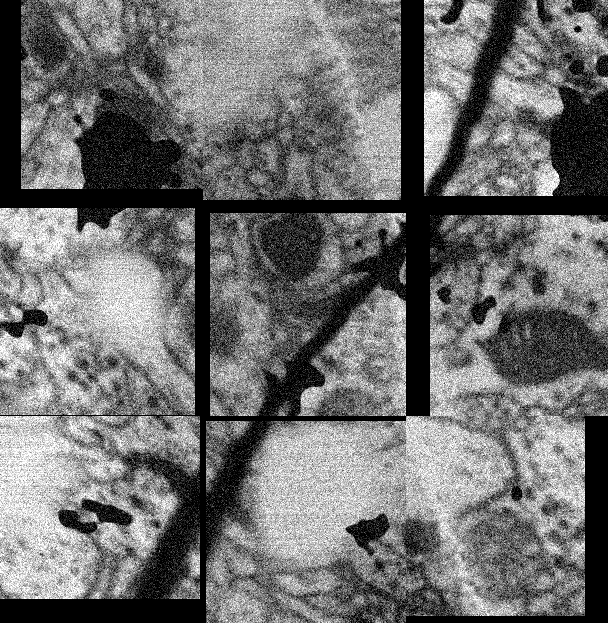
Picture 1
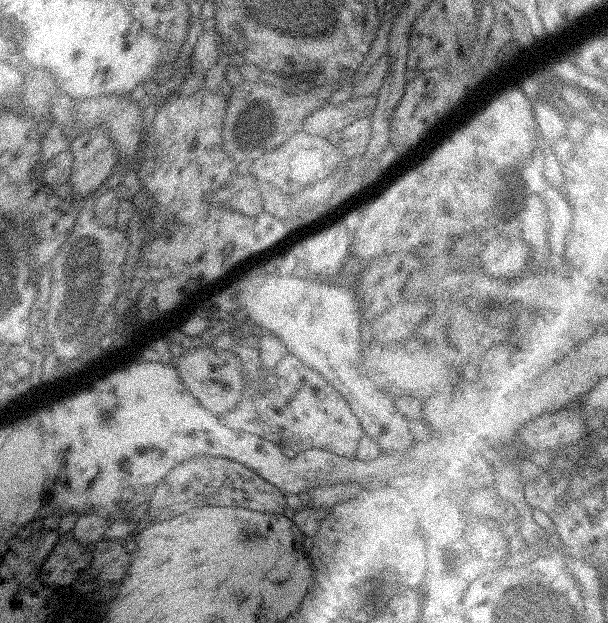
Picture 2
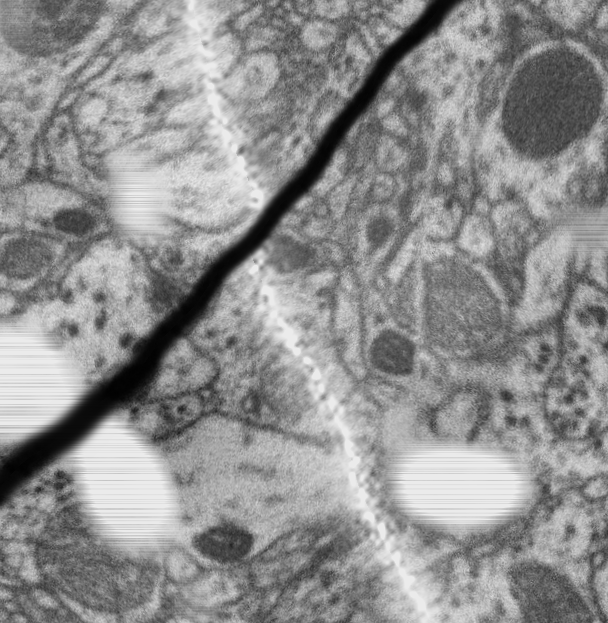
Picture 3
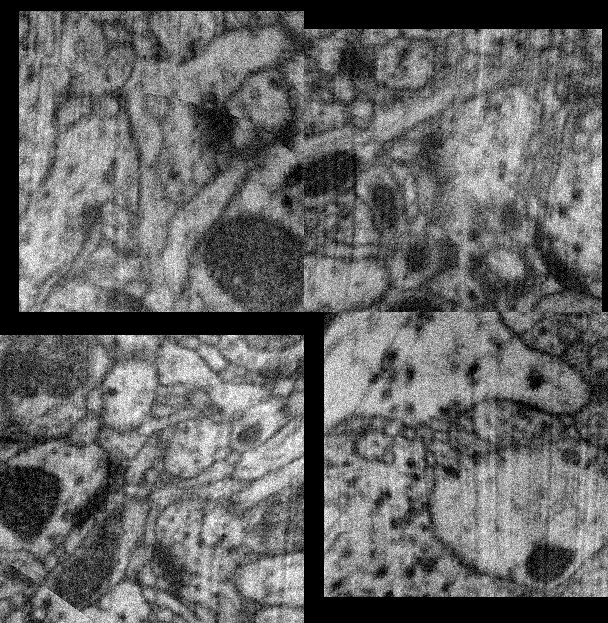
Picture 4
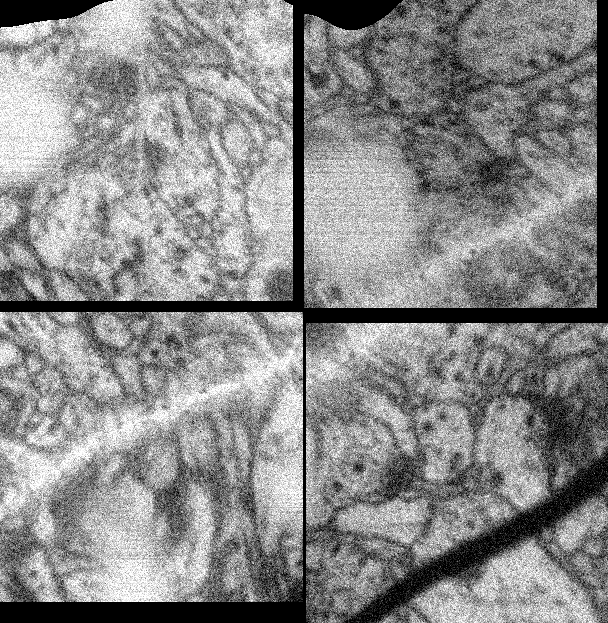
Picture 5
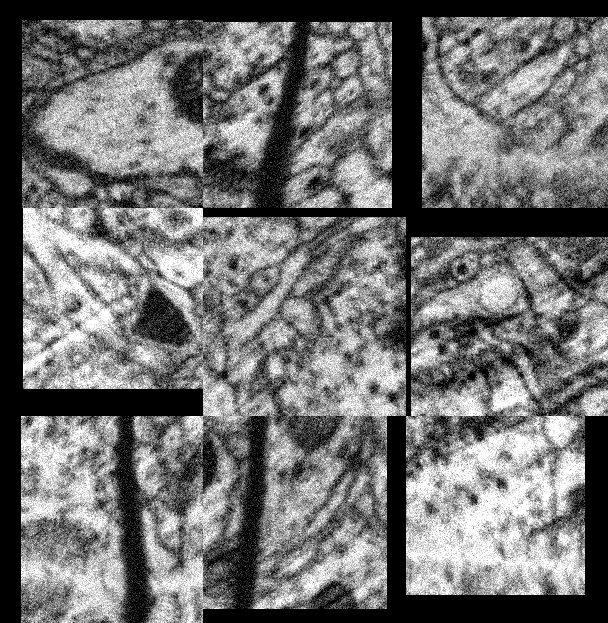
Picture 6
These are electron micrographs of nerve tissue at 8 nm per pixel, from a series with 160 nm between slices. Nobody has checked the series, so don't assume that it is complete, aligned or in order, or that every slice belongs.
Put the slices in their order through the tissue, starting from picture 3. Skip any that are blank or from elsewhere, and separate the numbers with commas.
3, 1, 4, 2, 5, 6

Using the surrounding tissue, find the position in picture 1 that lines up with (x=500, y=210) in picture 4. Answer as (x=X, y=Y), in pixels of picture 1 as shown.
(x=197, y=168)

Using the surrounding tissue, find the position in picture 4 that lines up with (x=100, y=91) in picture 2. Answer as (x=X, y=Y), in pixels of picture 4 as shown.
(x=114, y=371)

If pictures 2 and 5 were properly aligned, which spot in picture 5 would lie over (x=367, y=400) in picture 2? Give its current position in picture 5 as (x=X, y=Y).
(x=295, y=412)

